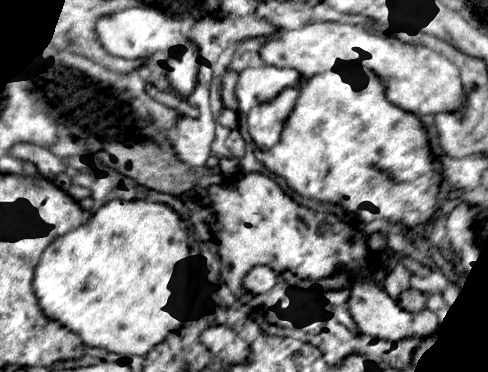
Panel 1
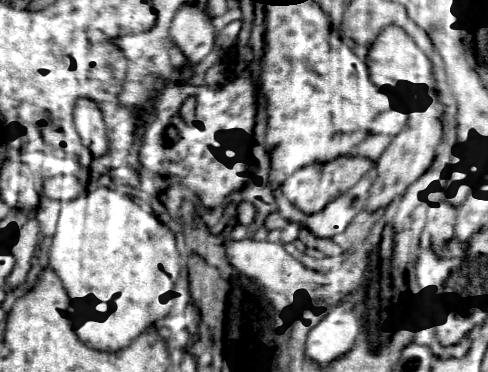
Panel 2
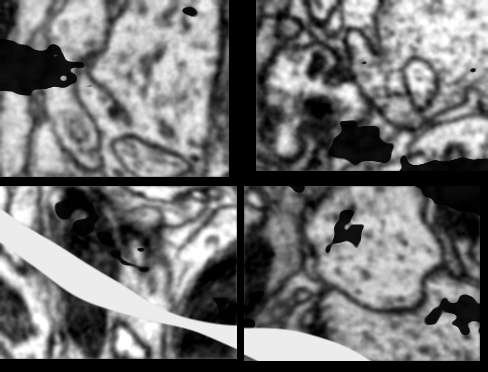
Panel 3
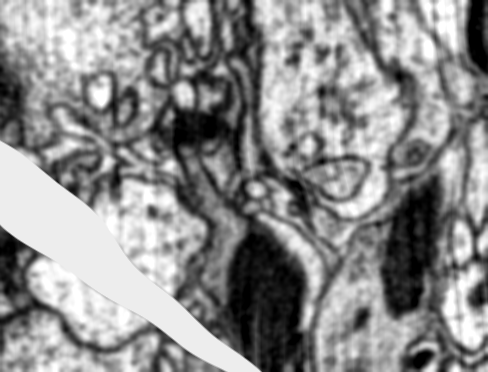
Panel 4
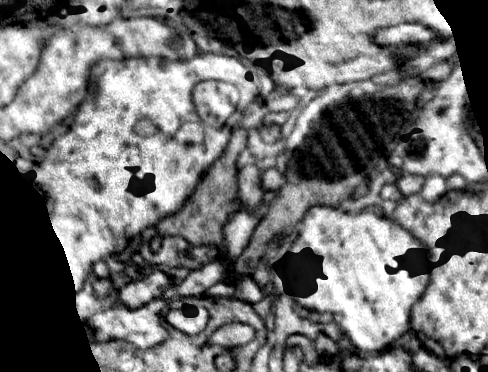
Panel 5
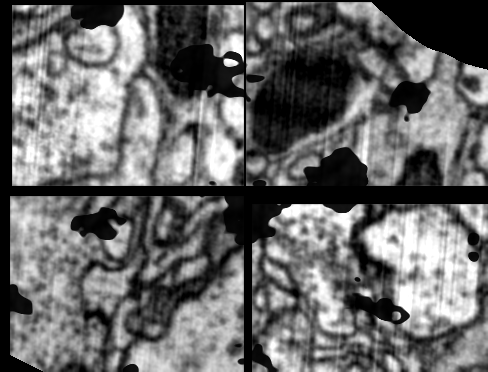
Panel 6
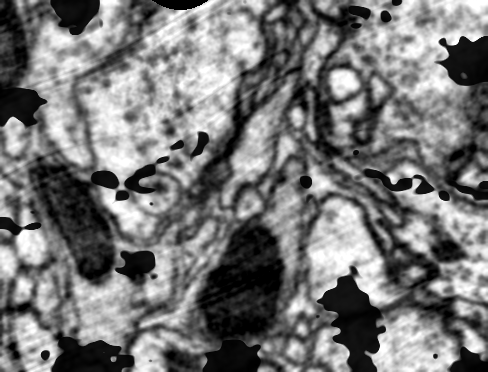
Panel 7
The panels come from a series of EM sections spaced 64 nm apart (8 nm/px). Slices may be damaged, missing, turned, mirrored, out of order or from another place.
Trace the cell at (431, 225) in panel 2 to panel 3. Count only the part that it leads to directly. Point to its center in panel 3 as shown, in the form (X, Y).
(25, 194)

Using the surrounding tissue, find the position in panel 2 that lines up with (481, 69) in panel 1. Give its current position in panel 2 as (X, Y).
(429, 31)

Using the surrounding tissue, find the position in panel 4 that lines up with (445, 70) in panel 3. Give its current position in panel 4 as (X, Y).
(72, 86)

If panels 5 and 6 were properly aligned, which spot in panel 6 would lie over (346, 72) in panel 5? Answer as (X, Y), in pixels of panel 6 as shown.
(380, 99)

